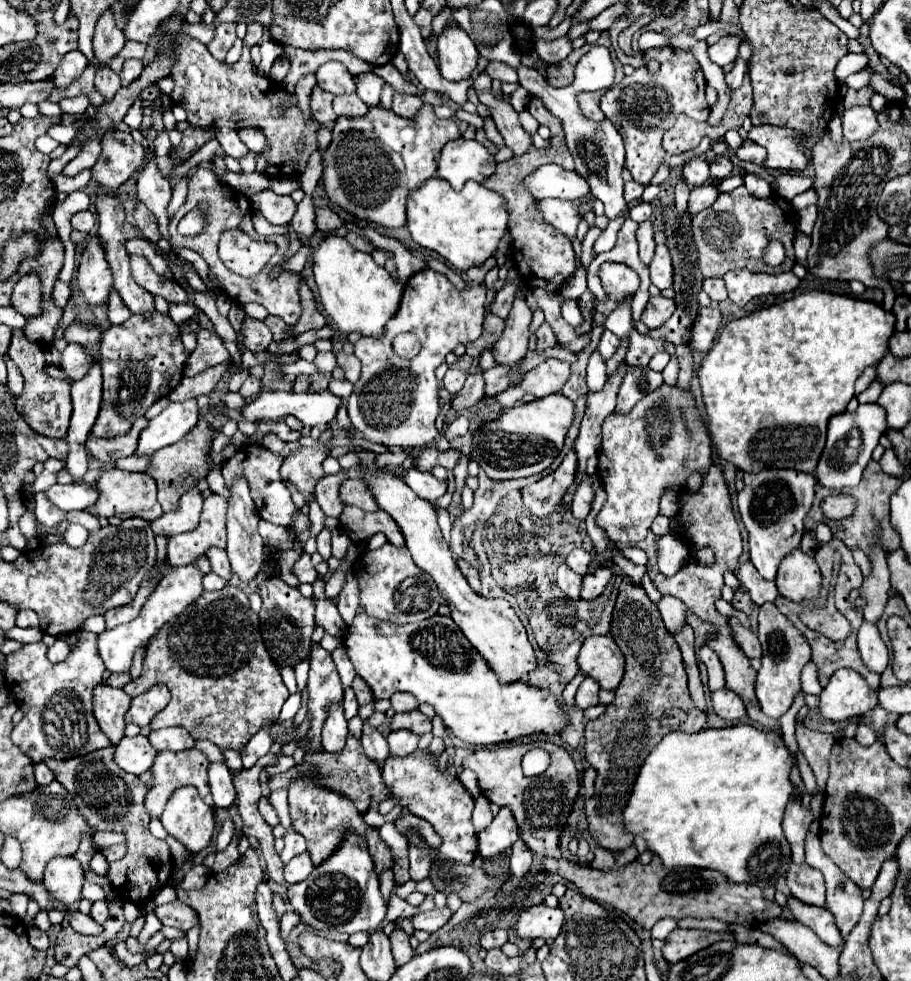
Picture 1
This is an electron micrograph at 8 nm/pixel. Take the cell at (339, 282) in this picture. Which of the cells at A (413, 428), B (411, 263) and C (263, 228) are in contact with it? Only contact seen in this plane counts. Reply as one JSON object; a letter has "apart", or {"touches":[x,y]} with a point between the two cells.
{"A":{"touches":[389,319]},"B":{"touches":[398,281]},"C":"apart"}

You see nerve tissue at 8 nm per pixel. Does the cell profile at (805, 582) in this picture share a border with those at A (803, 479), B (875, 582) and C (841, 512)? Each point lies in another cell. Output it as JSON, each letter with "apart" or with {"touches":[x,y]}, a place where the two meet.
{"A":{"touches":[784,558]},"B":"apart","C":"apart"}

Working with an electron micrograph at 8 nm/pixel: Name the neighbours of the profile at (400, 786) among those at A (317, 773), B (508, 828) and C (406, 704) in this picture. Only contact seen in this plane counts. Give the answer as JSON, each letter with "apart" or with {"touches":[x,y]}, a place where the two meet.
{"A":{"touches":[384,784]},"B":{"touches":[477,843]},"C":"apart"}

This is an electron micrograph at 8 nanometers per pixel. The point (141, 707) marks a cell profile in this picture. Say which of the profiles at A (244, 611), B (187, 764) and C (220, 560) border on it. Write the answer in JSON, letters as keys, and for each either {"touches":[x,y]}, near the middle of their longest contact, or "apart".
{"A":{"touches":[169,700]},"B":"apart","C":"apart"}

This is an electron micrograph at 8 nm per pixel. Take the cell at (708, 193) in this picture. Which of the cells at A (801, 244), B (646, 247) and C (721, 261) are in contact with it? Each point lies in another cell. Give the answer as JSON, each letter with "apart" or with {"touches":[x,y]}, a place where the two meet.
{"A":"apart","B":"apart","C":{"touches":[707,207]}}

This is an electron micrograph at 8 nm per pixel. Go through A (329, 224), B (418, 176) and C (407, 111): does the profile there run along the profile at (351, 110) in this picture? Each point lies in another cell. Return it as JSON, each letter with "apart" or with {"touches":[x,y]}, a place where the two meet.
{"A":"apart","B":{"touches":[354,117]},"C":"apart"}

